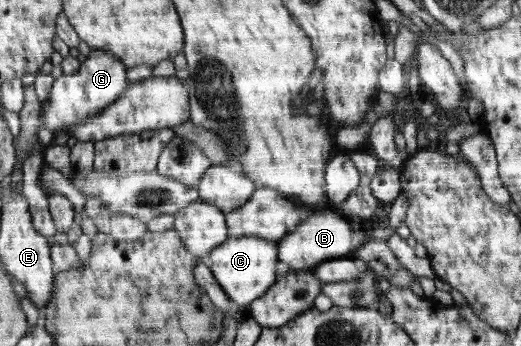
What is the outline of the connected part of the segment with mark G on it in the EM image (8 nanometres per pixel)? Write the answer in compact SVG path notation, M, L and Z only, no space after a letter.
M91 49L86 60L80 64L75 74L71 76L61 75L55 78L51 84L51 92L47 96L47 102L41 104L41 128L48 128L56 134L63 130L67 131L75 122L81 119L89 119L109 107L111 103L117 102L121 94L128 90L128 66L105 50Z

